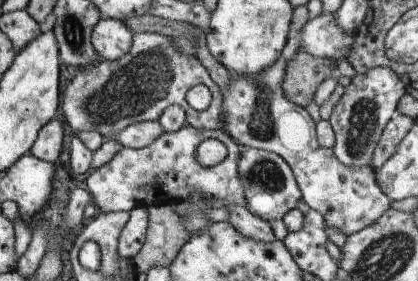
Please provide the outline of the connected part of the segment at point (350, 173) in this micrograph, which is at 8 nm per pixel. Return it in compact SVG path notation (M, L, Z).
M294 32L282 56L264 73L258 76L232 74L222 94L223 122L220 126L242 148L258 148L281 156L293 170L304 202L322 213L327 226L348 237L378 221L390 208L391 200L375 181L375 171L370 165L346 166L336 158L333 148L320 146L316 142L316 124L310 114L287 98L283 90L287 68L302 45L301 32Z

